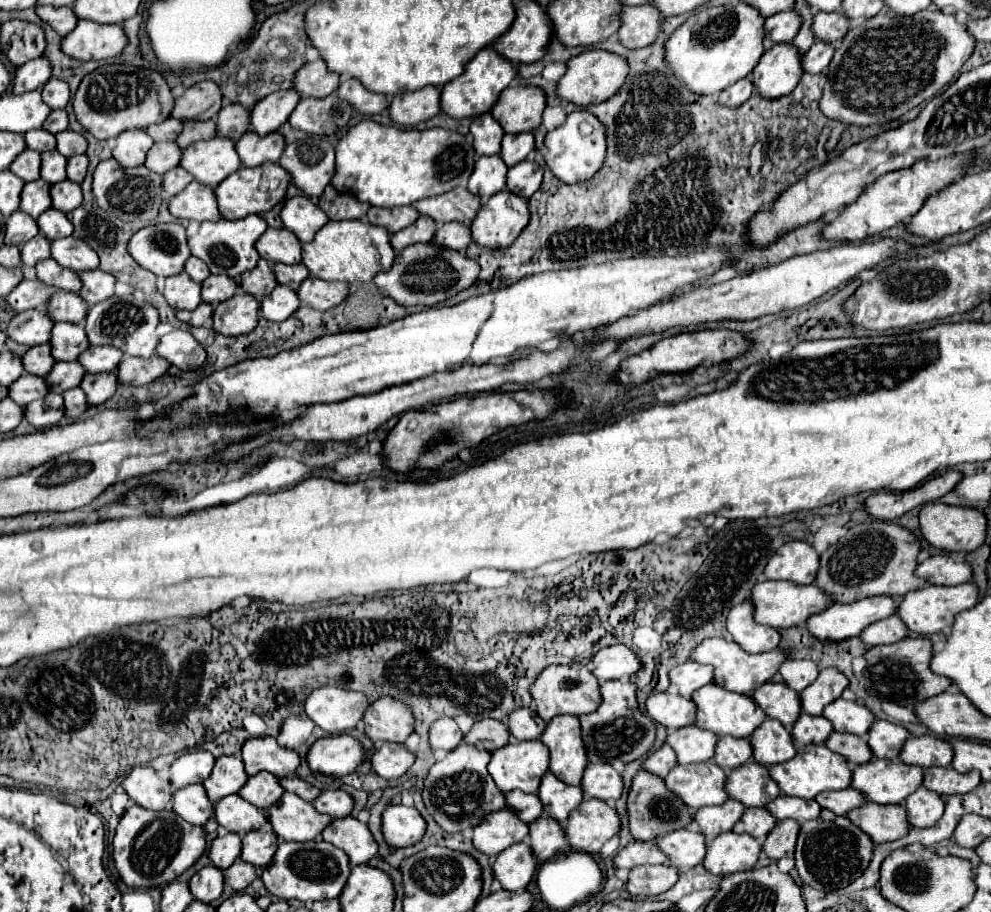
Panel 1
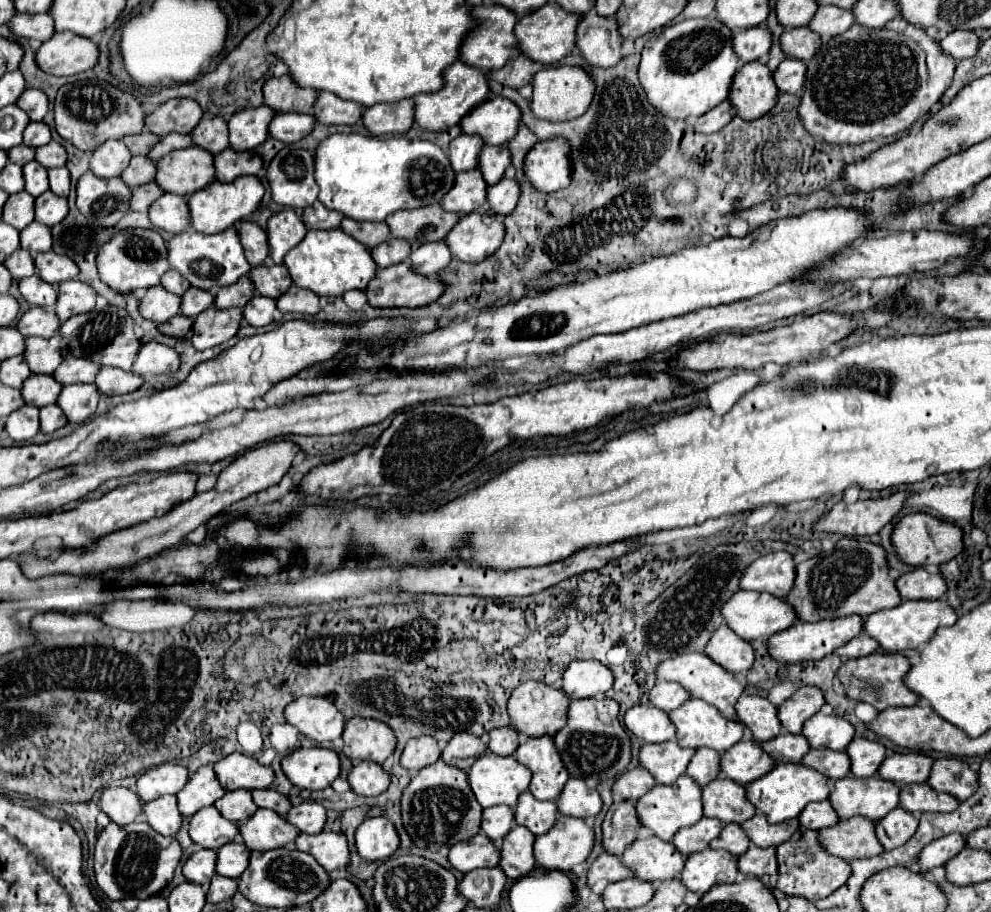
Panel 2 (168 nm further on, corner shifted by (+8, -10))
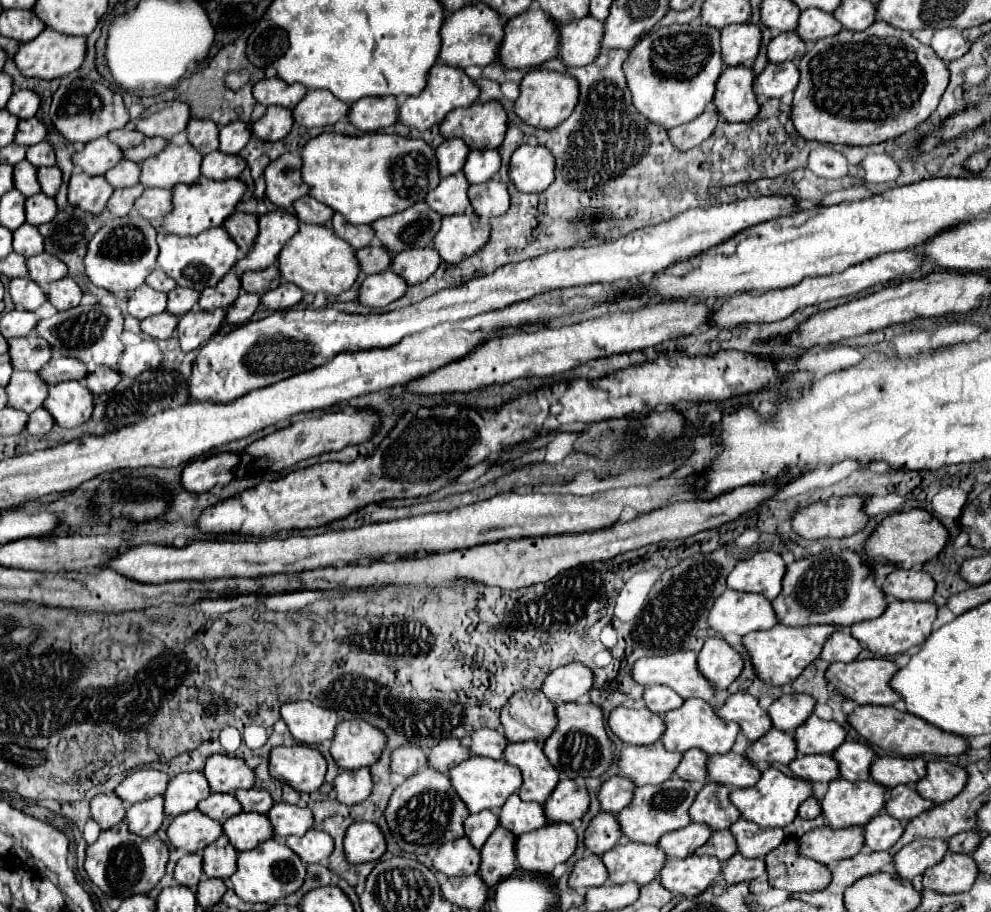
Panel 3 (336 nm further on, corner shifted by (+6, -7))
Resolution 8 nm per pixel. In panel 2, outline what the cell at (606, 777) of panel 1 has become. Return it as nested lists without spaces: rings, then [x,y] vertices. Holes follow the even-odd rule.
[[[569,779],[557,799],[557,811],[567,817],[593,817],[601,811],[603,801],[595,789],[589,789],[583,779]]]

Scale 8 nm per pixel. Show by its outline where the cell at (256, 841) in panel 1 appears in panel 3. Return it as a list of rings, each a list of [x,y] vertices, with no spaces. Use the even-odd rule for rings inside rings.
[[[219,836],[209,848],[203,850],[203,872],[209,878],[229,878],[237,868],[237,848],[231,846],[227,836]]]

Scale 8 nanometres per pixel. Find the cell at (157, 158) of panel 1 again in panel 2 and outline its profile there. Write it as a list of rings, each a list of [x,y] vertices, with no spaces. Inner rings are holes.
[[[133,157],[129,167],[121,175],[121,179],[129,187],[139,187],[143,183],[149,183],[153,181],[153,177],[155,177],[155,163],[147,157]]]

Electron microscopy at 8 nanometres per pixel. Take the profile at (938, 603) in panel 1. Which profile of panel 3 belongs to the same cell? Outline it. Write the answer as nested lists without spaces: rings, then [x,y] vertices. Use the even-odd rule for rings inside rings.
[[[893,600],[893,602],[889,602],[887,610],[879,618],[865,620],[861,624],[853,624],[851,634],[857,640],[861,640],[861,644],[867,646],[877,656],[893,656],[893,654],[903,654],[909,648],[923,644],[933,630],[935,618],[937,618],[937,604],[933,604],[933,602]]]

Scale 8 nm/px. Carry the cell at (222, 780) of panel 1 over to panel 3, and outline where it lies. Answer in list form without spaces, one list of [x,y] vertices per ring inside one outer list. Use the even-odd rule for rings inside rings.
[[[183,772],[171,778],[165,790],[165,814],[179,816],[183,812],[195,810],[201,800],[211,794],[209,782],[203,772]]]

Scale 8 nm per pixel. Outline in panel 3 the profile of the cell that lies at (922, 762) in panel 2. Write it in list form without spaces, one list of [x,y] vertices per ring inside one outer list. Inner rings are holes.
[[[879,756],[871,764],[871,778],[887,788],[899,784],[917,784],[927,774],[923,758],[901,758],[901,756]]]

